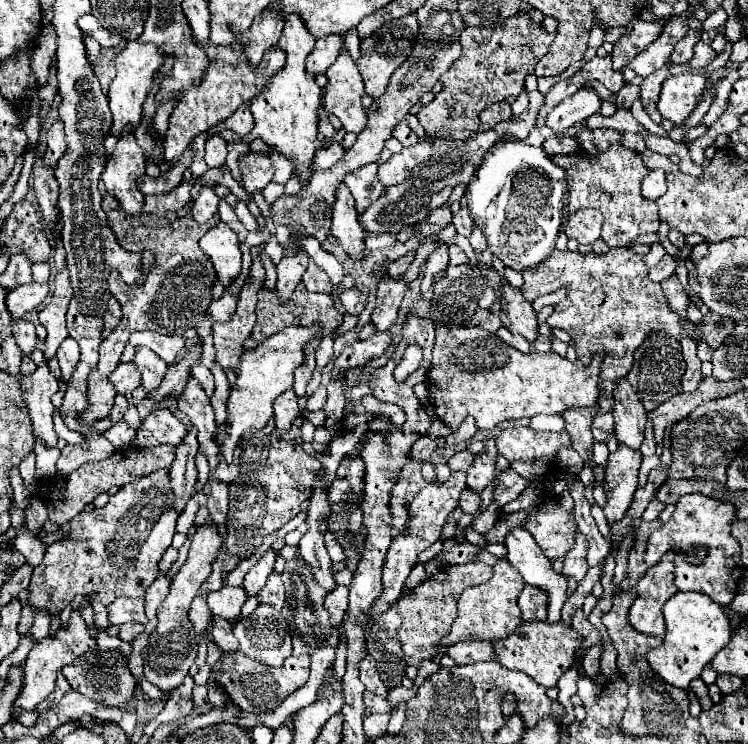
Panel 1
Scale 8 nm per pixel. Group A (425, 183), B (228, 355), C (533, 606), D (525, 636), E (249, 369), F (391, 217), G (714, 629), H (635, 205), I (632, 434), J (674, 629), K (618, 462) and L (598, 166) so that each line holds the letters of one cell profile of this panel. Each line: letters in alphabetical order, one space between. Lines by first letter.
A F
B
C
D
E
G J
H L
I
K

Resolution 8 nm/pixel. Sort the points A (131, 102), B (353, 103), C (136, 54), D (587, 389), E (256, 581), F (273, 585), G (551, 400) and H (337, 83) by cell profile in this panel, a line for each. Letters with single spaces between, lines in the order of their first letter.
A C
B H
D G
E
F

